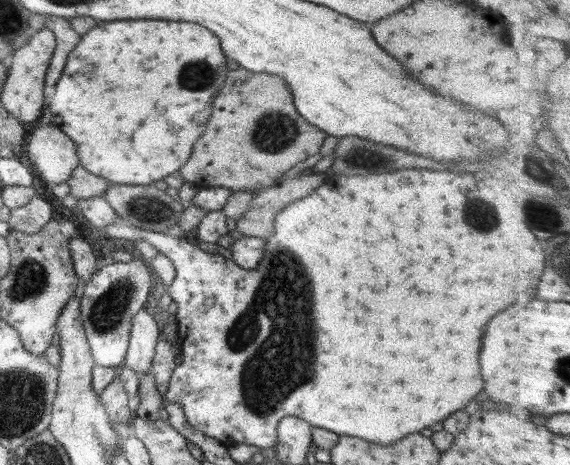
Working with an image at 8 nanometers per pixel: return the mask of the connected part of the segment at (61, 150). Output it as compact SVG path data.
M41 124L27 134L25 154L33 164L33 171L53 187L67 182L73 169L80 165L73 140L53 124Z

